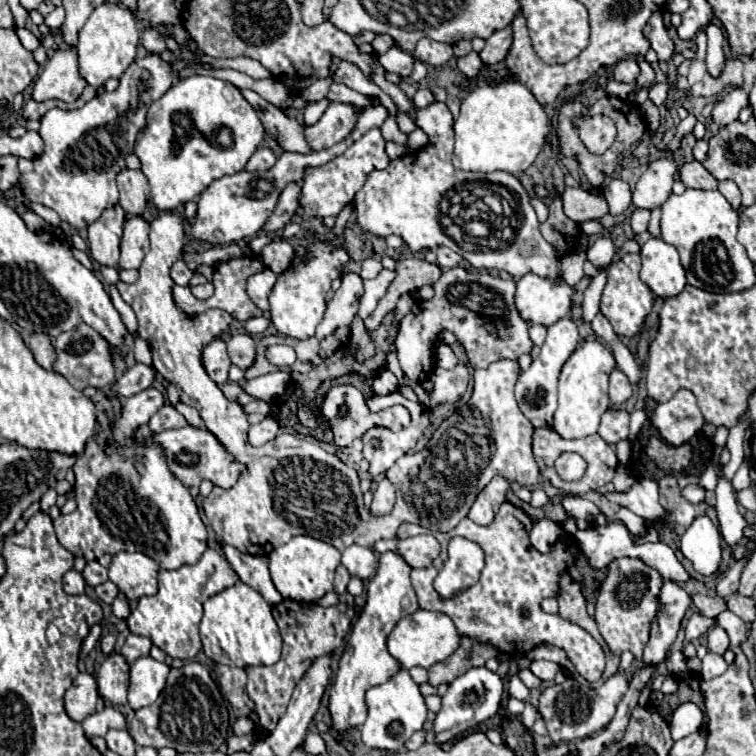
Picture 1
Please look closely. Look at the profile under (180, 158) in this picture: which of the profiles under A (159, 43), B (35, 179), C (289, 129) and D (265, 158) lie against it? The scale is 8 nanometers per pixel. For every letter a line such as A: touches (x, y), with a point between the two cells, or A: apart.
A: apart
B: touches (140, 130)
C: touches (254, 110)
D: touches (251, 156)

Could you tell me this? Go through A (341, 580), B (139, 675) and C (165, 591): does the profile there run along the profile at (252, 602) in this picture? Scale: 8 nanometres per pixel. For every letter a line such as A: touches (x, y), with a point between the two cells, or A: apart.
A: apart
B: apart
C: touches (203, 612)

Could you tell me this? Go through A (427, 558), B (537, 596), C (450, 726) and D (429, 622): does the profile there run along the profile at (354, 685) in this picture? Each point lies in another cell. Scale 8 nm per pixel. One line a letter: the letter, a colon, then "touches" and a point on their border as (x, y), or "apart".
A: touches (404, 559)
B: touches (417, 599)
C: apart
D: touches (390, 632)

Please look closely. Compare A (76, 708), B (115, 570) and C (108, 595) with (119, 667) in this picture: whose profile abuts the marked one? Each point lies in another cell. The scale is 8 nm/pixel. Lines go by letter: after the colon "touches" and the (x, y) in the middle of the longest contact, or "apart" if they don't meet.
A: touches (96, 687)
B: apart
C: apart

